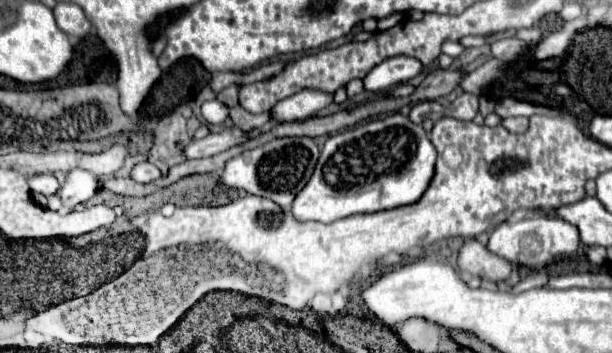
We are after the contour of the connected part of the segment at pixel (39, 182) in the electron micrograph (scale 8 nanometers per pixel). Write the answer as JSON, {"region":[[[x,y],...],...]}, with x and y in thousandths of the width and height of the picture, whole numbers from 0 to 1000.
{"region":[[[83,490],[51,496],[51,501],[44,501],[44,518],[47,518],[51,541],[70,547],[70,552],[83,552],[83,547],[90,547],[90,541],[93,541],[93,530],[96,530],[93,507],[90,507]]]}

